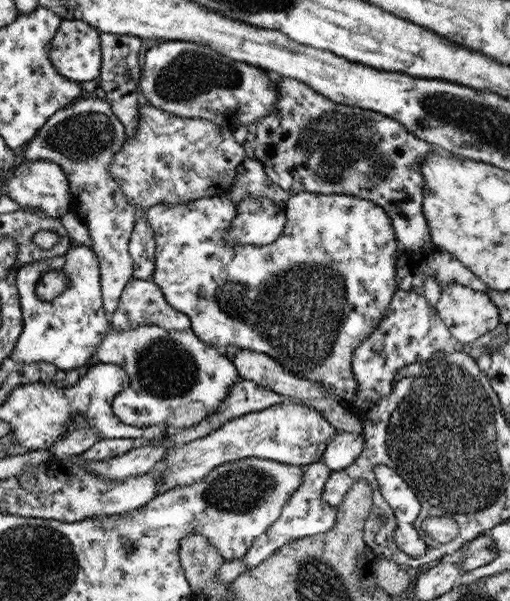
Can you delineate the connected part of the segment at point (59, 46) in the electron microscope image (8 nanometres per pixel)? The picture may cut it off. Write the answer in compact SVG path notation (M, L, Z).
M64 20L60 29L51 39L49 58L51 58L51 64L55 66L60 76L64 76L71 82L89 82L89 80L99 78L101 62L104 60L103 50L101 50L101 31L81 20Z

